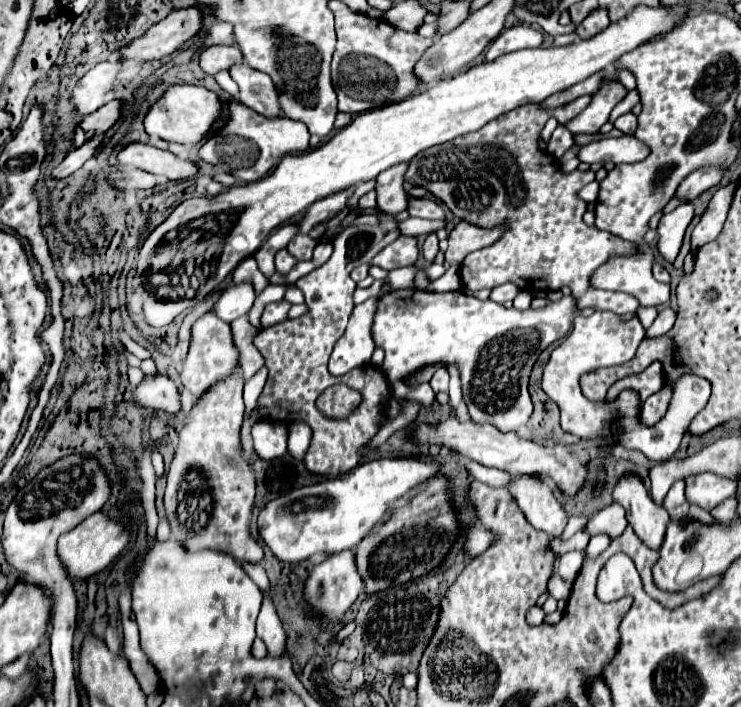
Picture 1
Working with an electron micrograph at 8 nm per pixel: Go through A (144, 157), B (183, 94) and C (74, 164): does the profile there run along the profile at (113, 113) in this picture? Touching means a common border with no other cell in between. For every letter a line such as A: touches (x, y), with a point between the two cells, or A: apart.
A: apart
B: apart
C: touches (82, 144)

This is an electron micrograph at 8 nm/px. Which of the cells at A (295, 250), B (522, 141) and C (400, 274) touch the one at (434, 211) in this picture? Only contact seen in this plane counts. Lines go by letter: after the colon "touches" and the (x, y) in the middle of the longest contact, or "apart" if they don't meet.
A: apart
B: touches (442, 203)
C: apart

